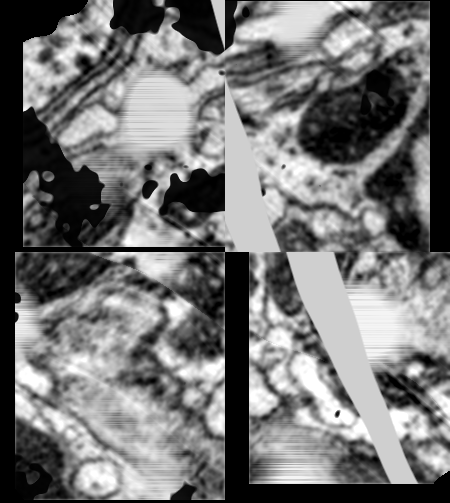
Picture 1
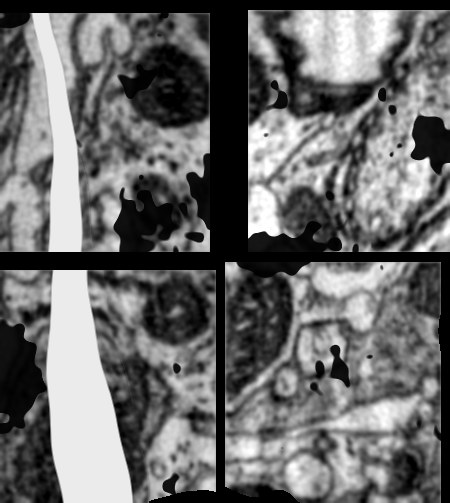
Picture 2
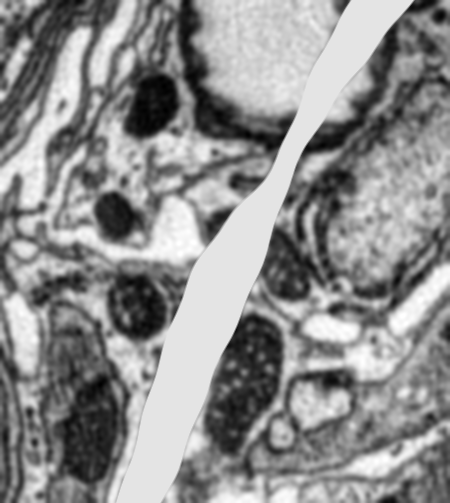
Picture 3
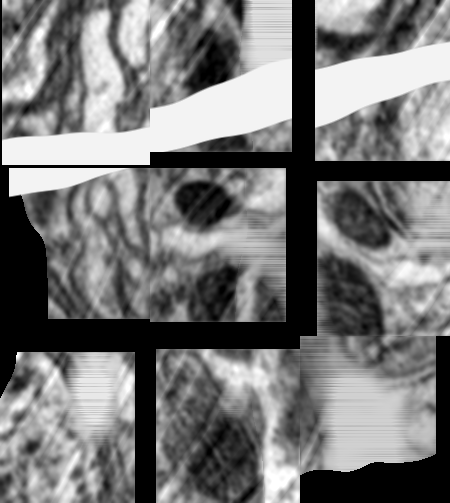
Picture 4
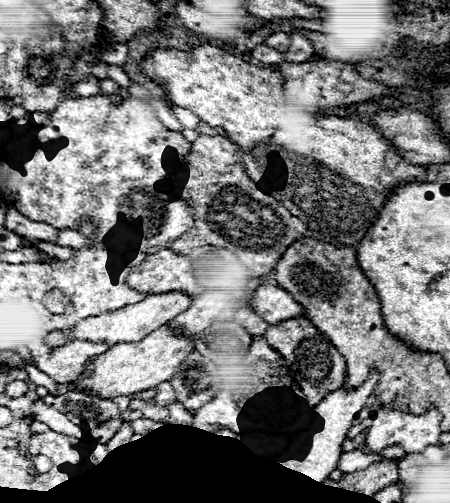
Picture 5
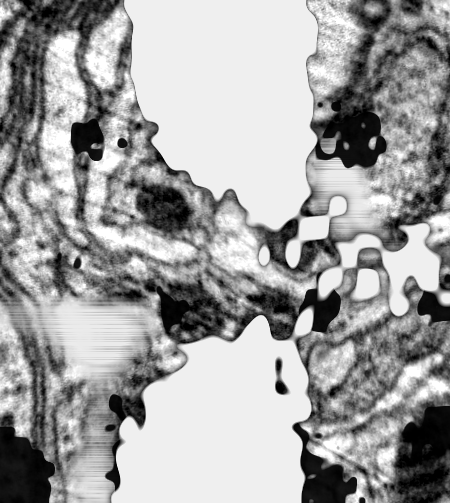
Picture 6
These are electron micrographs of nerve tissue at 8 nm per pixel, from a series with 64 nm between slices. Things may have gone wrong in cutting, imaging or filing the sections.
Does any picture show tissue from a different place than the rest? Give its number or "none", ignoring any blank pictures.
5

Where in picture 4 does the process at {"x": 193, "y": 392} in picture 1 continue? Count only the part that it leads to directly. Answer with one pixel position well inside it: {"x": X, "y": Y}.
{"x": 363, "y": 348}

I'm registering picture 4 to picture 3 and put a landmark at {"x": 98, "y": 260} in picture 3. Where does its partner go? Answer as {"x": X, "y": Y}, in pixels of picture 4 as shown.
{"x": 181, "y": 259}

